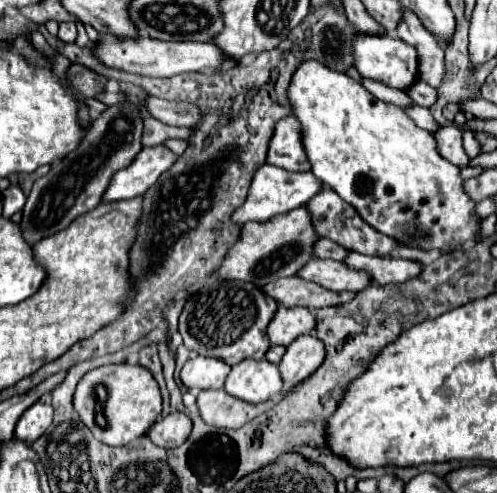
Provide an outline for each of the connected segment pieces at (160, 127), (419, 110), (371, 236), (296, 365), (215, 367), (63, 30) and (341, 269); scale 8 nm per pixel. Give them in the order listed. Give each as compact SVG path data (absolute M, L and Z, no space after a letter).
M142 108L142 116L144 116L144 146L154 146L154 144L164 144L168 138L180 138L180 140L188 140L192 136L192 128L172 128L166 126L162 122L158 122L156 118L148 116L148 112Z
M412 106L412 108L406 108L406 112L412 116L412 120L414 120L420 128L424 128L424 130L428 130L428 132L432 132L432 134L436 134L436 132L442 128L442 126L432 118L432 114L430 114L428 108Z
M328 186L320 194L316 194L306 206L312 214L312 222L314 222L314 228L318 230L318 234L322 238L330 238L330 240L338 242L340 246L346 246L348 250L354 250L354 252L360 252L360 254L370 254L370 256L388 256L390 250L394 246L398 246L396 240L392 240L384 234L378 234L374 228L370 228L360 218L360 214L348 202L338 198L338 194L334 190L330 190Z
M312 334L296 338L288 346L288 350L278 366L282 380L284 380L284 388L290 390L296 384L304 382L310 374L314 374L320 368L320 364L324 362L324 356L326 356L326 350L324 350L324 344L320 338L316 338Z
M192 356L180 370L180 380L186 388L224 388L224 380L230 372L230 366L218 358Z
M64 22L60 24L60 32L58 32L58 38L66 44L74 44L78 32L76 32L76 24L74 22Z
M320 258L312 260L310 266L304 266L298 272L298 276L336 292L342 292L342 290L360 292L372 284L370 274L366 274L364 270L354 270L354 268L348 268L344 262L320 260Z

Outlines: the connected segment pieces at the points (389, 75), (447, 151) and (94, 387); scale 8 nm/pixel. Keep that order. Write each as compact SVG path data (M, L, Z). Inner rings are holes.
M360 34L354 42L356 52L356 68L364 78L382 82L390 88L408 92L418 82L418 54L414 46L392 38L392 36L364 36Z
M444 126L436 134L436 142L438 142L438 152L442 158L450 160L458 168L468 168L470 158L466 156L464 146L462 146L462 134L464 134L464 130L460 130L456 126Z
M100 366L90 370L78 382L74 394L74 410L78 412L80 420L90 428L94 438L110 446L122 446L144 436L150 430L162 410L162 396L154 376L144 366Z

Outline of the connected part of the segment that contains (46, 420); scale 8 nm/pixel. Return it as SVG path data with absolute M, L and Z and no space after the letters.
M34 402L28 410L24 410L24 414L20 416L18 424L16 424L16 432L14 436L32 444L36 442L42 432L52 424L52 406L44 404L44 402Z

